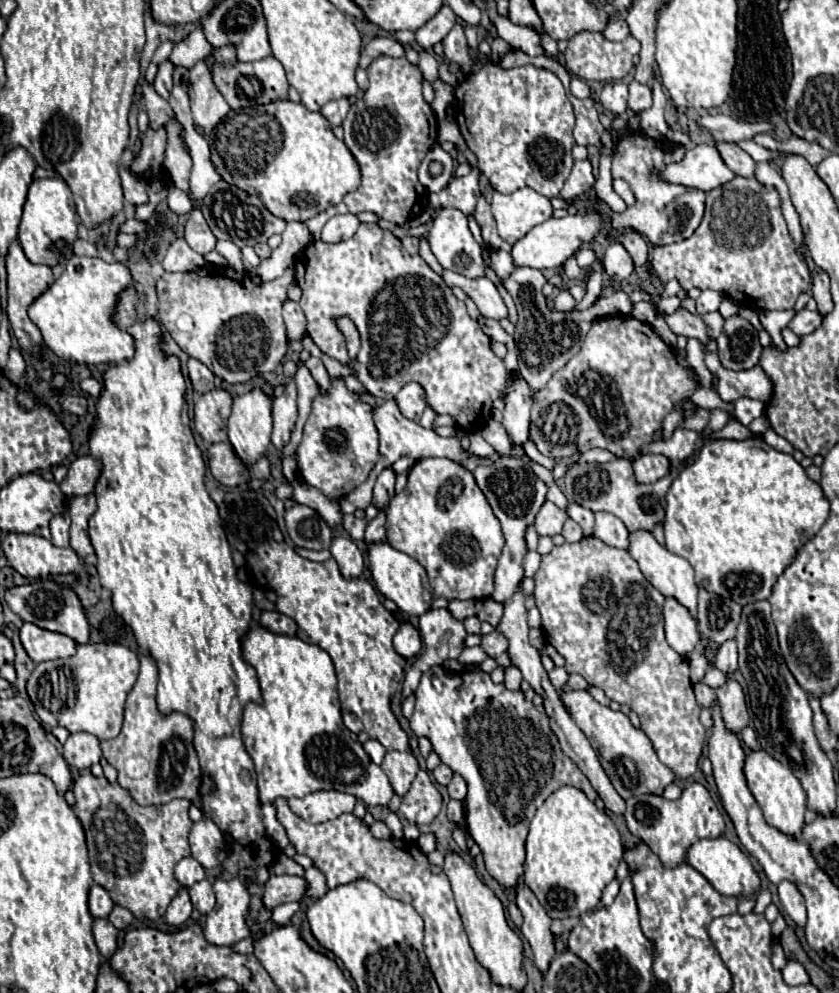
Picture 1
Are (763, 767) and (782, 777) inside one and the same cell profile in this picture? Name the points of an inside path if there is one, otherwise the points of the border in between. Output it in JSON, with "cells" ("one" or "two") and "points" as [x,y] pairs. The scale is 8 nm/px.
{"cells":"one","points":[[773,769]]}

